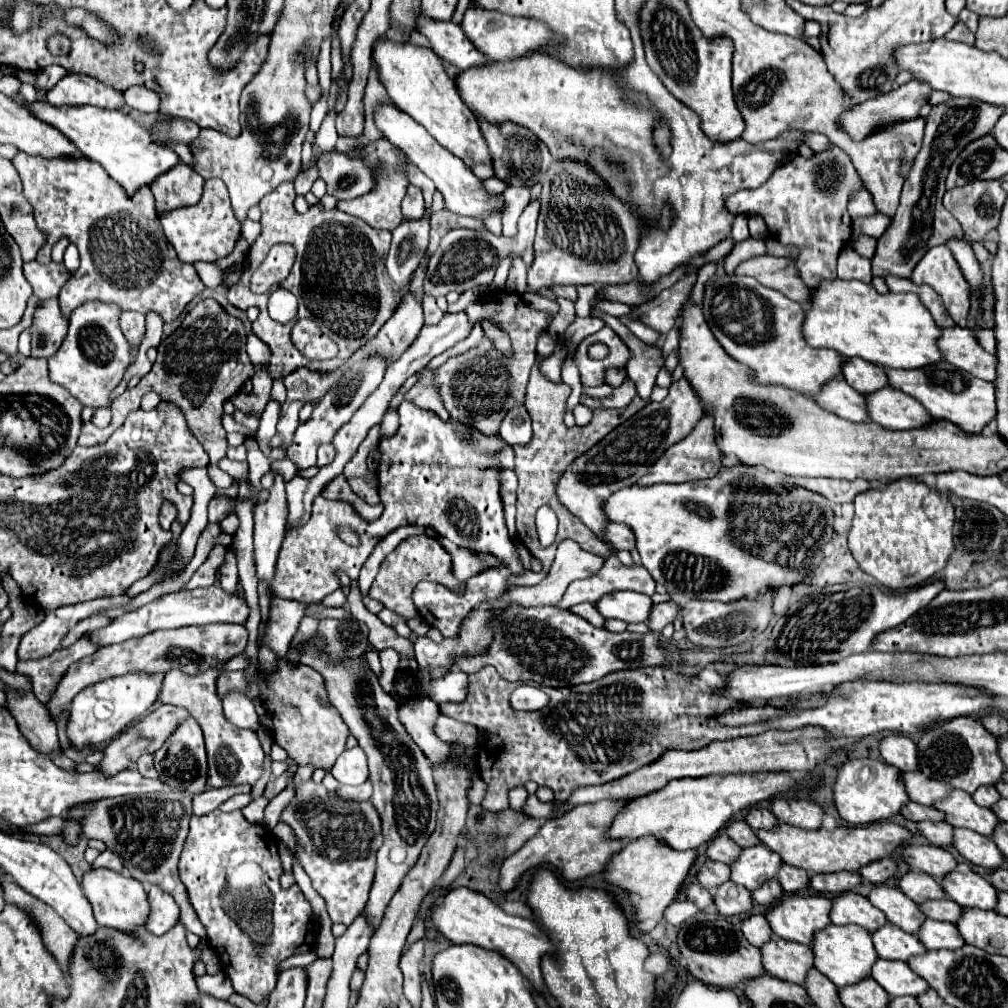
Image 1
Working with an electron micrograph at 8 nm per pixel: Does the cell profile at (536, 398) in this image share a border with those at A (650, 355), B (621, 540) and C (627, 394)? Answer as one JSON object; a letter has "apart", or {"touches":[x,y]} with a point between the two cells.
{"A":{"touches":[643,397]},"B":{"touches":[602,540]},"C":{"touches":[615,408]}}

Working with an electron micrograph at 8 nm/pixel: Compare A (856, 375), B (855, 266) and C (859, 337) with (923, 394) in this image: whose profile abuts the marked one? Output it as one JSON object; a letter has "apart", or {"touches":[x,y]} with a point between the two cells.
{"A":{"touches":[887,376]},"B":"apart","C":{"touches":[914,369]}}

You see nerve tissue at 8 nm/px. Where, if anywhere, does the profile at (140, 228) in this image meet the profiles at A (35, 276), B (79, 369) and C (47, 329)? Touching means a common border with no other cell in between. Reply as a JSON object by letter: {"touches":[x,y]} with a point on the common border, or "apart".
{"A":{"touches":[63,285]},"B":{"touches":[98,301]},"C":{"touches":[61,309]}}

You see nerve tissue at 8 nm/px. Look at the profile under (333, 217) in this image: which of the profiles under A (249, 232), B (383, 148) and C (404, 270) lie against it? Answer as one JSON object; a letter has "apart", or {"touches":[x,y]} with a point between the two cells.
{"A":{"touches":[260,233]},"B":{"touches":[362,220]},"C":{"touches":[384,262]}}

